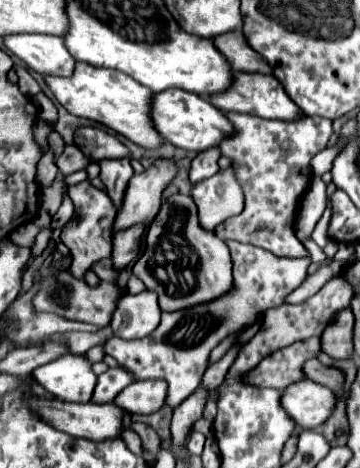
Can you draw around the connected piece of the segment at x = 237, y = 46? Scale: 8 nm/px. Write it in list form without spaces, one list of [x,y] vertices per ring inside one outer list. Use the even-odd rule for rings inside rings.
[[[229,31],[227,35],[219,35],[213,43],[227,57],[227,61],[231,63],[231,67],[235,71],[265,73],[265,75],[273,73],[269,63],[263,61],[263,57],[249,47],[249,43],[241,31]]]

